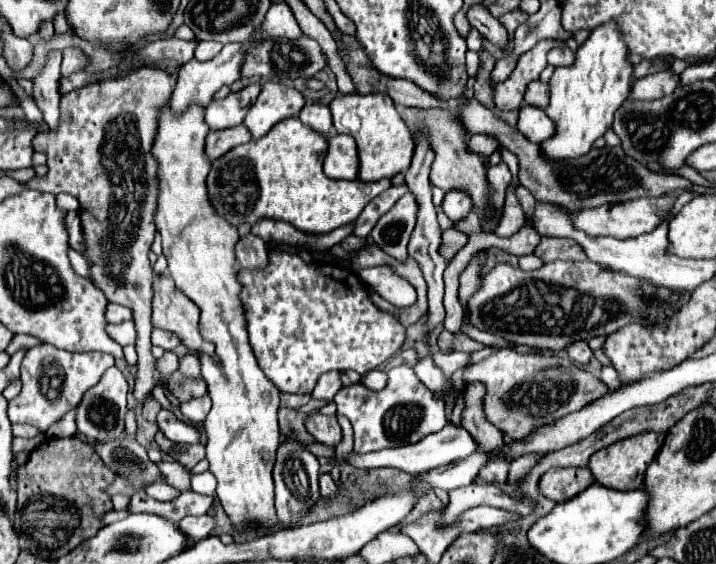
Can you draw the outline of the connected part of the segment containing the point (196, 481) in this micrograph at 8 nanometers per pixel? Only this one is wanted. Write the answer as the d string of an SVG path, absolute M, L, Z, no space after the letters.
M212 471L192 475L192 491L204 493L204 495L214 495L214 489L216 489L216 477L212 475Z

